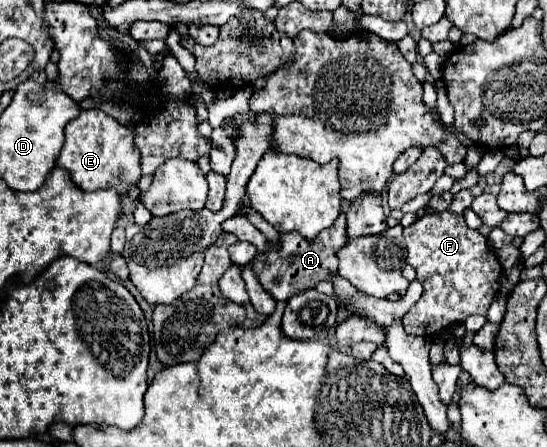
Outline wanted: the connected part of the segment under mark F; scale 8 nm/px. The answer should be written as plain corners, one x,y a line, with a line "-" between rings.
468,190
454,194
452,204
440,214
428,214
404,228
408,246
408,264
416,270
416,278
424,286
422,298
402,316
402,326
412,336
436,336
470,314
486,316
494,296
500,290
502,264
488,246
486,236
472,230
464,222
464,210
472,204
474,196

